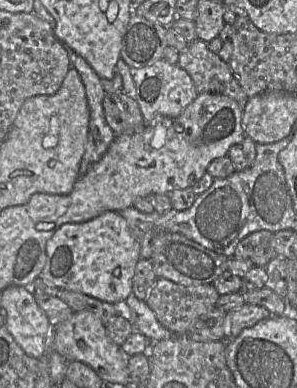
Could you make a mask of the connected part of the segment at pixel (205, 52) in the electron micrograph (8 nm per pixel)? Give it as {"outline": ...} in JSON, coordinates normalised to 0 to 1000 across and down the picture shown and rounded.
{"outline":[[[663,101],[603,134],[599,168],[643,196],[670,242],[751,242],[788,255],[815,281],[825,278],[838,250],[771,165],[714,134],[690,106]]]}

